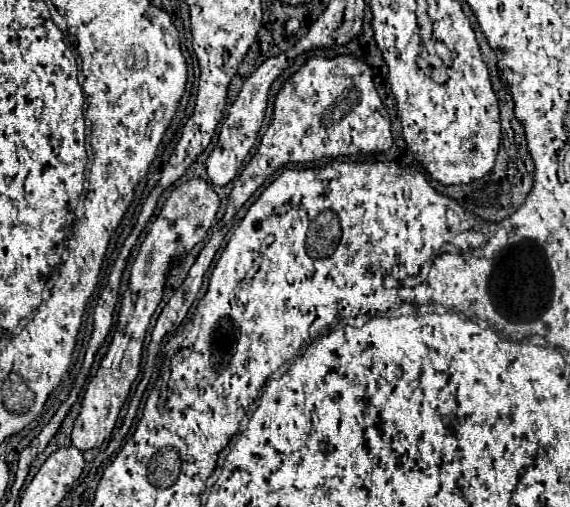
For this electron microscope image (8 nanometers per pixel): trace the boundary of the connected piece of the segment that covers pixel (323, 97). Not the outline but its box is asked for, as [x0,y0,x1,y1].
[148,56,392,360]

